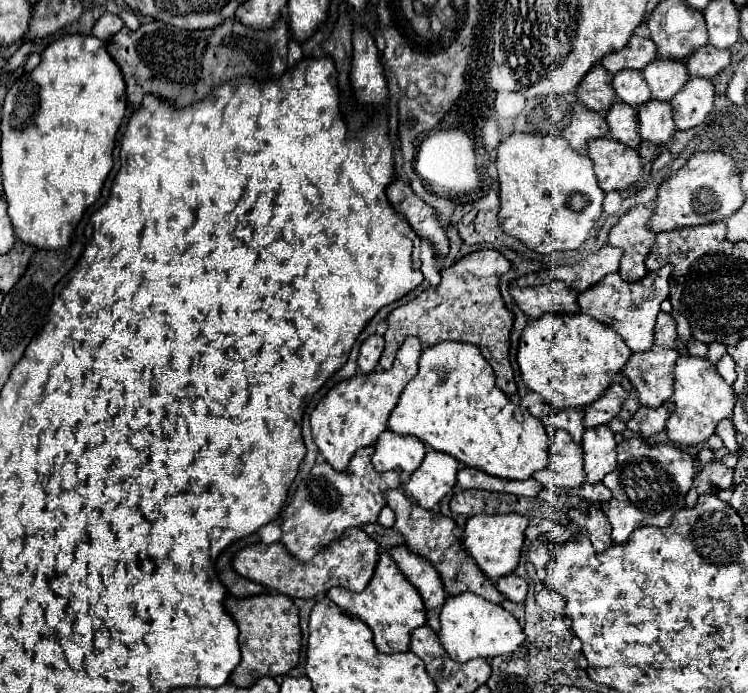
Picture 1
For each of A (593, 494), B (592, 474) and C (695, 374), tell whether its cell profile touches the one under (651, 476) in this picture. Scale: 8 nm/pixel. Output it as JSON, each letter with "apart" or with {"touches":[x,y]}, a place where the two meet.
{"A":{"touches":[609,490]},"B":{"touches":[616,463]},"C":{"touches":[677,445]}}

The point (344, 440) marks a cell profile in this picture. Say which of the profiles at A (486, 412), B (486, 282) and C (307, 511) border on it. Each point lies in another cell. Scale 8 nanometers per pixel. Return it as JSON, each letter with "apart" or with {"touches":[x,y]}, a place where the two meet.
{"A":{"touches":[404,388]},"B":{"touches":[397,351]},"C":{"touches":[349,461]}}

